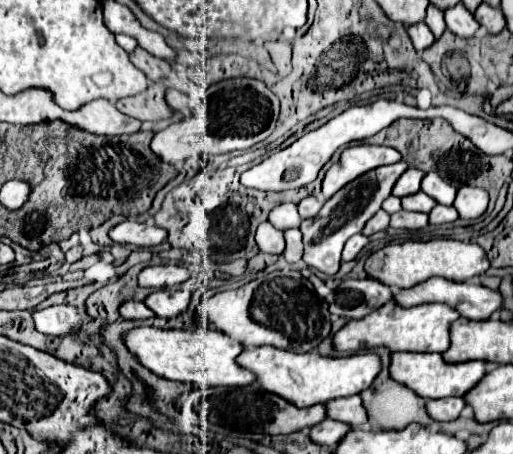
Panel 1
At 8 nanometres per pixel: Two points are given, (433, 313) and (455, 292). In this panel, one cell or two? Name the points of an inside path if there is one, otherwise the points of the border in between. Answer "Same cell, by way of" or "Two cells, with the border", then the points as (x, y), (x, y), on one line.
Two cells, with the border (392, 300), (397, 305), (406, 308), (429, 303), (445, 304), (458, 311), (460, 316)

